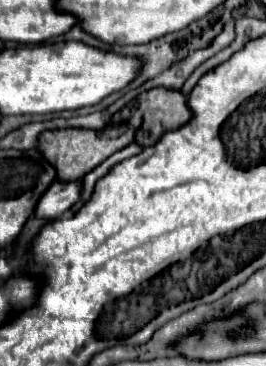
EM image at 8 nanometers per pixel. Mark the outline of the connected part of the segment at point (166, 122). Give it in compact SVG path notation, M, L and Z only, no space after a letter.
M156 87L146 91L140 99L142 99L140 103L142 125L138 129L140 147L154 145L166 131L178 129L190 119L186 97L180 91Z

